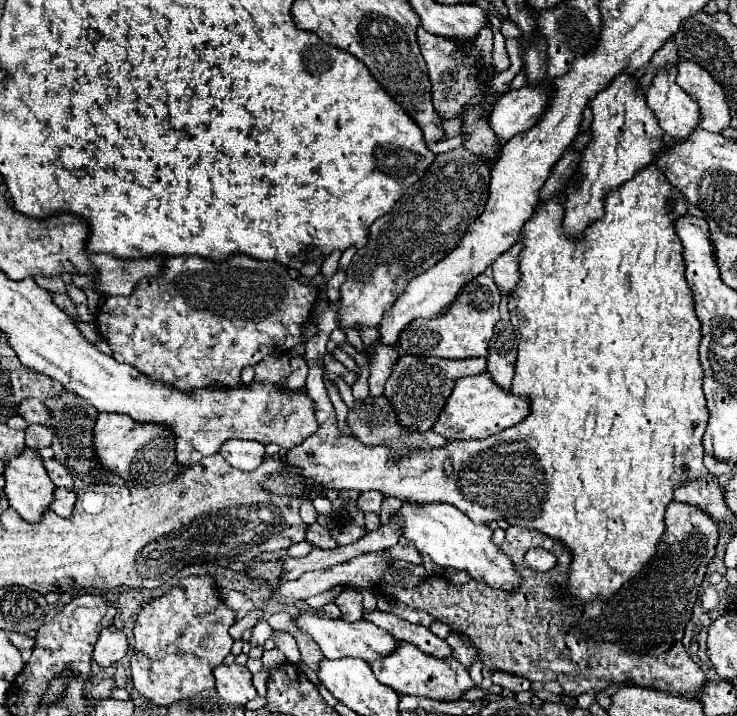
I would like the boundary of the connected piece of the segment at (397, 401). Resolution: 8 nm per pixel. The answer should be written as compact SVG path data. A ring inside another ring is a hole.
M403 354L395 362L391 376L387 378L383 396L393 406L393 412L397 414L397 422L403 428L413 428L417 432L427 432L433 428L435 420L439 418L449 392L455 386L457 378L463 376L475 376L481 374L487 368L485 358L465 358L465 360L445 360L445 358L427 358L427 356L415 356L415 354Z

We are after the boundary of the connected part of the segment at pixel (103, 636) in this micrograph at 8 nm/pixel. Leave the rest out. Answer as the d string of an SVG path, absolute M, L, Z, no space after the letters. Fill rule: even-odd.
M115 626L105 628L99 634L99 640L93 648L93 660L101 668L107 668L107 666L119 662L125 654L127 654L127 636L121 630L117 630Z

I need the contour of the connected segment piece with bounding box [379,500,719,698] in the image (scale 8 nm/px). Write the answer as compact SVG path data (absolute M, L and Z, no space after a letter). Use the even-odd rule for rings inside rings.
M671 500L665 512L665 532L657 544L657 552L651 562L641 568L641 572L631 578L625 584L625 594L615 594L609 600L593 598L589 602L579 602L573 604L569 590L567 590L567 572L569 564L573 560L571 552L567 546L551 536L545 536L537 530L523 528L523 526L509 526L507 536L501 544L501 550L513 558L513 564L519 566L519 572L525 580L521 588L513 594L503 594L497 592L495 588L485 588L485 584L465 584L465 586L455 586L443 576L429 576L423 580L421 586L413 590L403 590L403 588L393 588L385 582L379 584L379 592L385 596L391 596L399 602L405 602L411 608L425 610L433 618L445 622L451 626L453 632L467 634L473 644L477 646L477 652L483 656L483 668L489 670L505 670L517 676L523 676L531 682L559 682L563 686L565 696L579 696L589 690L603 690L611 684L621 684L621 682L631 682L635 686L643 688L653 688L661 692L669 692L675 696L685 696L691 694L699 698L703 686L709 682L709 678L703 674L703 670L693 662L693 658L685 652L681 638L685 624L691 618L691 610L699 592L699 586L703 582L703 576L707 572L707 564L715 556L717 548L717 522L705 514L701 508L691 506L691 504L681 504ZM529 548L545 548L557 556L557 564L553 570L547 572L535 572L531 568L521 568L525 566L525 554Z

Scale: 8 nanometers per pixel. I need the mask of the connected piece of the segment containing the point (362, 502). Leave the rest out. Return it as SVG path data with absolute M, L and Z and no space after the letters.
M369 490L359 496L357 506L361 512L375 512L377 514L381 510L381 502L383 502L383 496L377 490Z

